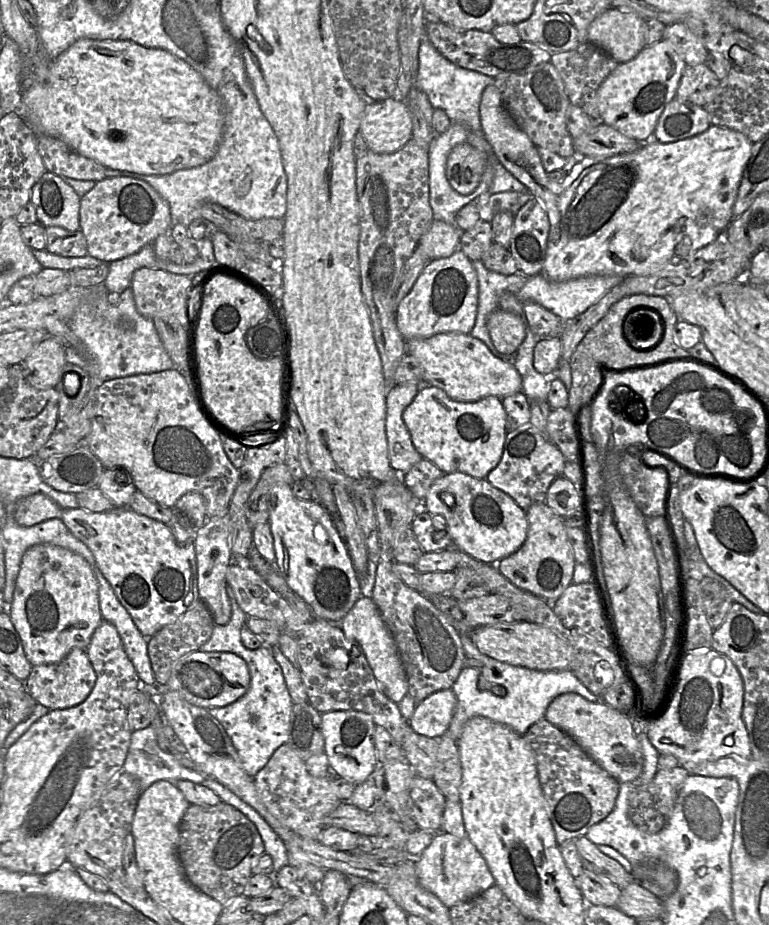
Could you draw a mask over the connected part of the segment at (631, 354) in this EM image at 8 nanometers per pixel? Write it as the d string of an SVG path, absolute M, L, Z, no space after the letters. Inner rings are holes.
M634 294L634 295L627 295L625 297L623 297L621 300L619 300L618 302L614 303L608 310L608 312L587 332L587 334L584 336L584 338L582 339L582 341L579 343L579 345L577 346L576 350L574 351L574 353L572 354L570 360L569 360L569 365L570 365L570 372L571 372L571 387L568 389L568 405L567 405L567 408L574 414L574 415L577 415L579 413L579 411L581 410L582 407L586 406L586 405L589 405L593 398L596 396L596 394L598 393L598 391L600 390L602 384L603 384L603 381L604 381L604 376L605 376L605 373L606 371L623 371L623 370L630 370L630 369L636 369L636 368L641 368L641 367L648 367L648 366L654 366L654 365L657 365L657 364L660 364L660 363L663 363L663 362L667 362L667 361L671 361L671 360L690 360L692 359L691 356L690 356L690 353L688 350L686 349L683 349L682 347L680 347L676 340L675 340L675 337L674 337L674 328L675 328L675 324L677 323L678 321L678 318L676 316L676 314L674 313L671 305L670 305L670 301L668 298L664 298L664 297L661 297L661 296L653 296L653 295L646 295L646 294ZM643 308L646 308L650 313L655 313L657 317L659 317L662 321L662 334L661 334L661 338L659 339L659 343L657 344L657 342L653 345L651 343L648 343L648 345L645 343L645 345L643 345L642 343L639 342L639 340L636 338L636 333L635 333L635 339L637 340L637 342L635 342L633 340L633 336L630 334L630 332L637 332L638 331L638 328L630 331L630 326L632 325L631 323L631 320L632 320L632 317L637 314L638 312L642 311Z

